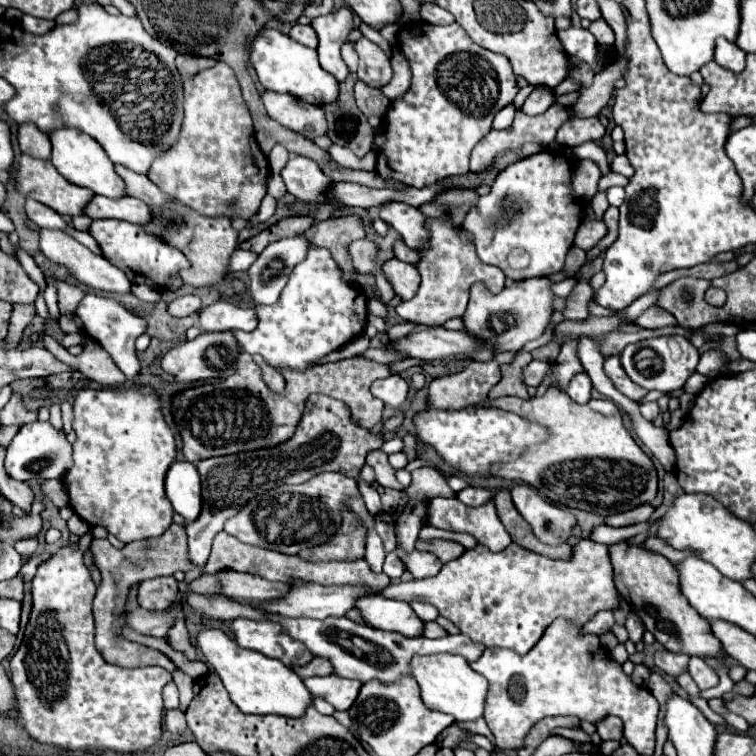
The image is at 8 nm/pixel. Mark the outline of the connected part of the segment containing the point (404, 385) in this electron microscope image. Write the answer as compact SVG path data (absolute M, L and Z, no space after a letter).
M389 375L387 379L377 379L371 385L371 393L391 407L399 407L409 395L409 383L399 375Z

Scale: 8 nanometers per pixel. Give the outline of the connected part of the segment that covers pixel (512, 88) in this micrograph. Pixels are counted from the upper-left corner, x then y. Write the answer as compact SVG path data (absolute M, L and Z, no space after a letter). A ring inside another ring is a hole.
M421 19L407 21L399 27L397 43L411 67L413 79L405 95L397 97L395 101L389 101L385 113L387 125L383 125L385 145L377 153L377 175L381 179L405 183L409 187L423 187L451 175L469 173L471 149L477 145L479 139L483 139L491 131L491 121L497 111L509 105L519 91L515 75L511 71L511 63L505 55L487 51L473 43L459 23L437 27Z

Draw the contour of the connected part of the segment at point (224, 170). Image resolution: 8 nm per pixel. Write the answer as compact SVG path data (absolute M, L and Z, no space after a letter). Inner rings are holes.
M217 63L211 69L199 71L191 79L183 81L183 107L185 107L185 117L181 123L181 133L179 139L175 141L173 147L169 147L165 153L161 153L149 167L147 177L169 197L189 205L201 215L207 217L241 217L249 221L259 205L261 199L267 193L267 179L271 175L269 171L269 161L259 149L251 125L251 115L249 109L241 97L241 89L235 81L235 73L223 63Z

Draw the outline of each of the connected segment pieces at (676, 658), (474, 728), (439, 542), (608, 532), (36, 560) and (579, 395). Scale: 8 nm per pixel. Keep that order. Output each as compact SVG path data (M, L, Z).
M655 651L653 653L653 661L659 669L663 669L665 673L677 677L689 663L689 657L685 657L685 653L673 653L673 651Z
M481 717L481 719L477 719L477 721L469 721L467 725L457 723L457 727L459 727L459 729L463 729L463 731L467 731L467 733L479 733L479 735L485 735L487 739L491 739L491 741L493 741L491 731L487 729L487 723L483 721L483 717Z
M417 539L417 549L419 551L429 551L429 553L437 555L443 563L461 557L463 551L465 551L463 545L459 545L455 541L443 541L443 539L433 539L433 541L427 541L427 543L421 541L421 539Z
M639 523L639 525L631 525L627 529L615 529L615 527L609 527L609 525L597 525L593 527L593 531L589 533L589 539L595 541L595 543L603 543L603 545L611 545L615 541L623 541L623 537L635 537L639 535L641 531L649 529L651 531L653 525L647 525L647 523Z
M41 553L41 555L35 555L35 557L31 557L23 567L21 567L21 573L25 575L25 581L31 581L33 577L35 577L35 571L37 571L37 565L41 563L41 561L45 561L45 557L47 555L51 555L51 553Z
M579 373L571 379L569 387L565 389L567 395L577 401L577 403L589 403L591 401L591 379L587 377L587 373Z

